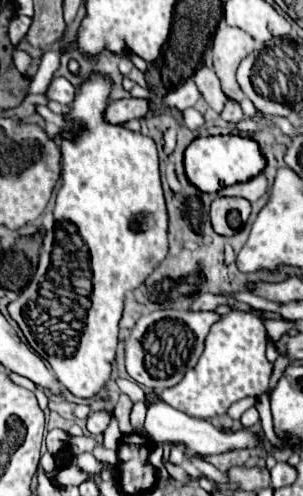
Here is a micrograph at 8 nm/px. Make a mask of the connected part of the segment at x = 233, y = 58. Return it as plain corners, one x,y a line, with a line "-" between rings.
221,22
213,34
211,52
213,52
213,70
221,80
225,96
235,102
241,102
245,94
241,92
235,80
235,70
239,62
253,52
253,38
245,30

